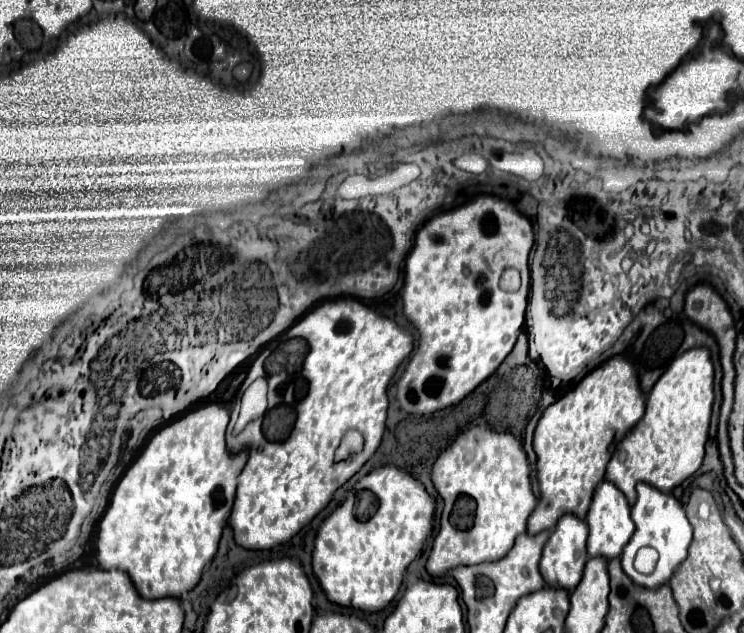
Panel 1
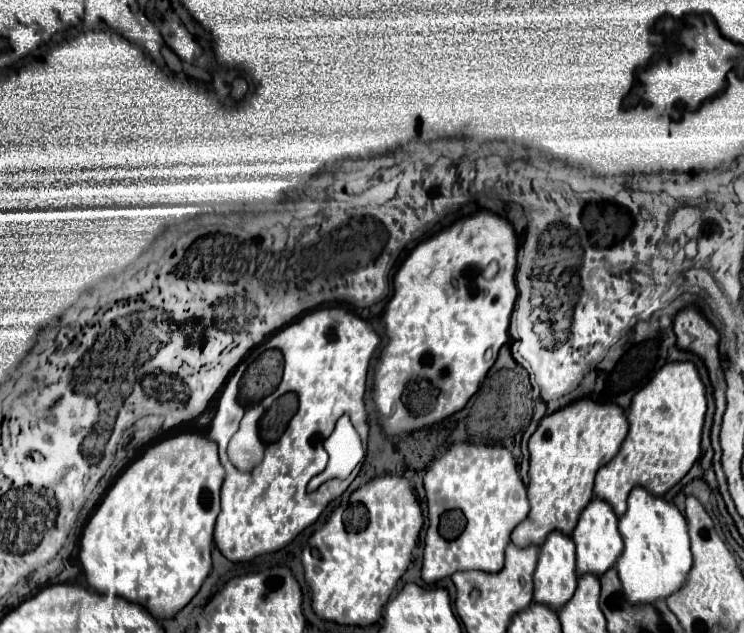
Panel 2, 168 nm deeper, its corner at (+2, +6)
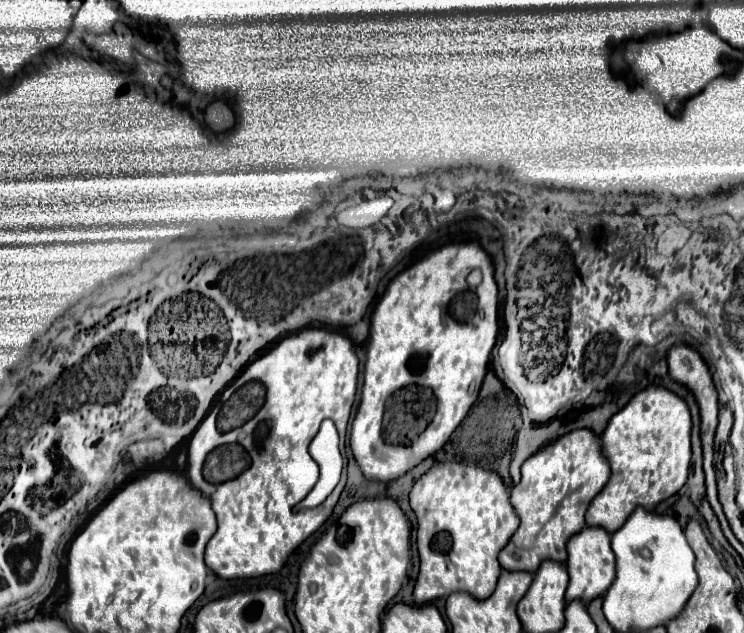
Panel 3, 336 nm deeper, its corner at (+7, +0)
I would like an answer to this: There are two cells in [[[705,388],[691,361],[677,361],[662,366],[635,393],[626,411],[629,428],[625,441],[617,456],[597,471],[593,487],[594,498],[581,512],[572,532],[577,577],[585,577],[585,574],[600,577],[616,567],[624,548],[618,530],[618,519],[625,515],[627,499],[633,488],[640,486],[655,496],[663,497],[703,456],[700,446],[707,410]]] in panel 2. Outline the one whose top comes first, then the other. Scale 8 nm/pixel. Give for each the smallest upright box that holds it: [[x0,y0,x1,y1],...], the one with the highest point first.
[[593,361,707,519],[571,497,624,577]]

